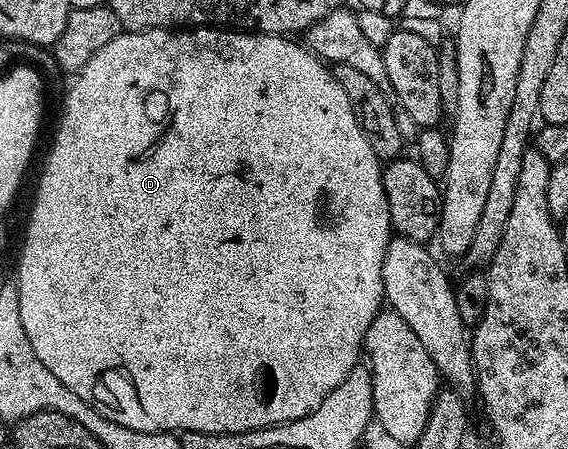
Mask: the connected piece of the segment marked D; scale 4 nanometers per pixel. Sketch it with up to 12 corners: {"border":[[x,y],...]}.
{"border":[[135,29],[16,258],[132,431],[306,417],[392,236],[331,66]]}

